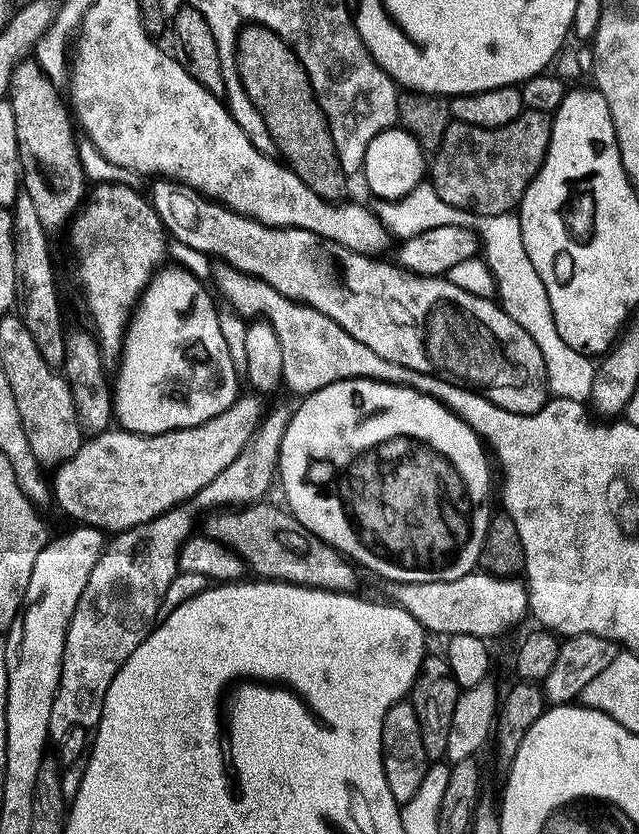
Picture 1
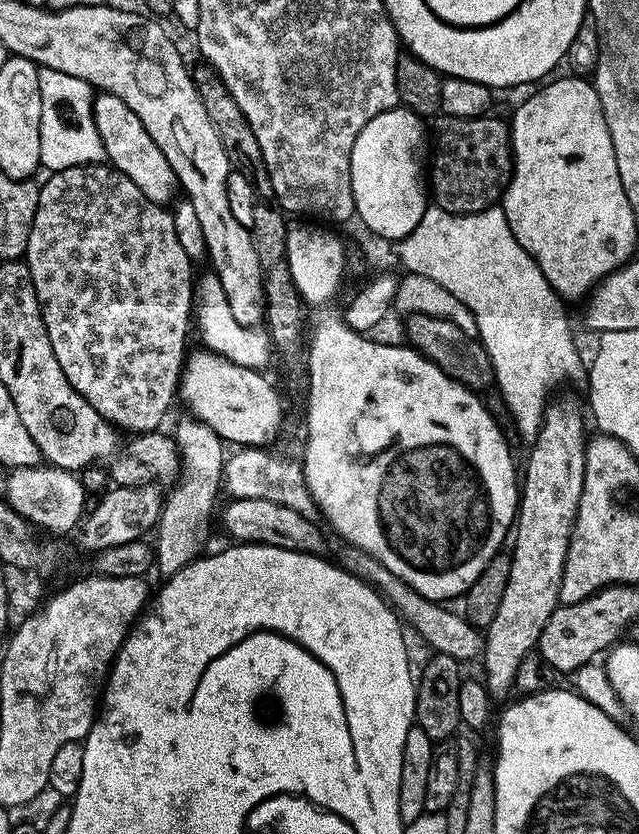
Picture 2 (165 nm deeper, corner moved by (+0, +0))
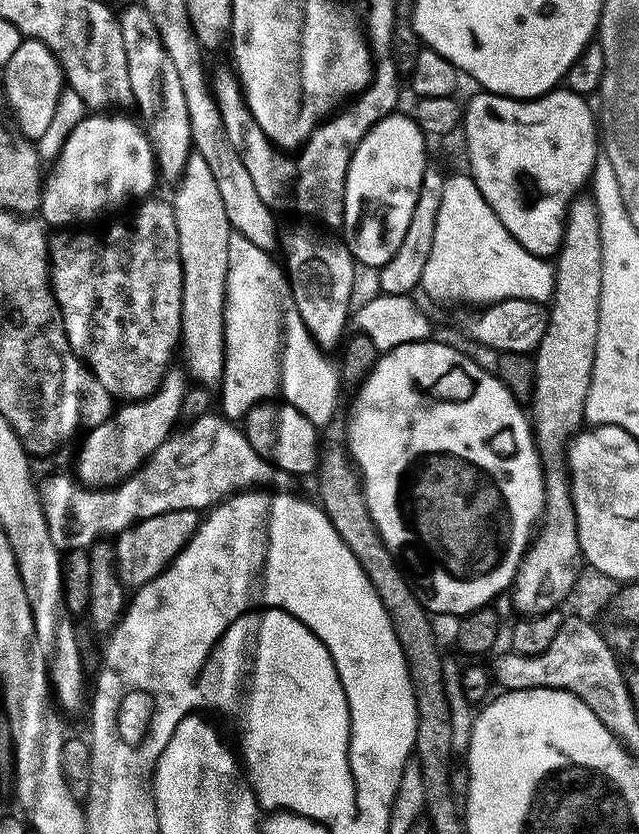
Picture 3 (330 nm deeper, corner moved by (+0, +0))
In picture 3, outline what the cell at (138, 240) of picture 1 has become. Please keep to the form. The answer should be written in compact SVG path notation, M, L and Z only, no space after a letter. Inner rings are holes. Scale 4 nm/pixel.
M144 198L125 224L112 224L105 232L60 230L48 242L52 293L60 307L70 346L90 371L120 402L150 398L162 386L174 361L182 334L182 254L178 246L176 212L166 199Z

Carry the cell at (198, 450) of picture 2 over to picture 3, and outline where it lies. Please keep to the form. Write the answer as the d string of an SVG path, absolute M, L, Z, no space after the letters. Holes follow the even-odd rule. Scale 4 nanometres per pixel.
M194 154L186 162L186 170L184 177L181 178L179 184L175 185L176 200L171 201L173 210L176 212L176 221L178 222L178 246L182 254L182 274L184 275L184 289L182 290L182 361L183 367L186 369L187 375L193 381L196 380L204 388L223 389L224 371L226 370L226 302L228 301L228 279L230 278L230 238L233 236L232 223L230 218L226 218L226 206L222 203L222 193L218 191L218 181L214 179L214 173L210 171L210 165L207 164L206 158Z

